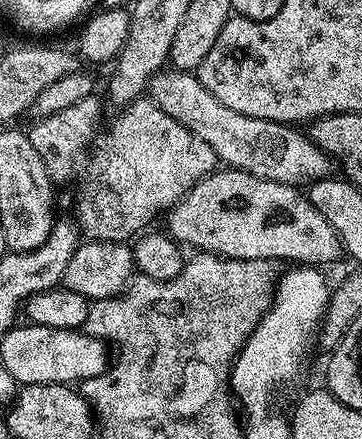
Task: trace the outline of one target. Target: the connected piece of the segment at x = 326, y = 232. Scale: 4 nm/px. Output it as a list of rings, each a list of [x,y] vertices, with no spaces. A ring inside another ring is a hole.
[[[215,169],[205,175],[182,200],[165,212],[165,234],[175,243],[208,255],[221,255],[224,259],[287,259],[290,265],[310,263],[334,263],[343,258],[344,250],[336,229],[324,219],[323,214],[306,193],[280,181],[268,181],[252,173],[233,169]]]

